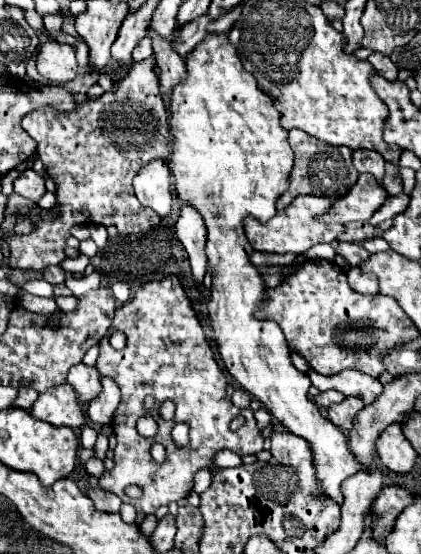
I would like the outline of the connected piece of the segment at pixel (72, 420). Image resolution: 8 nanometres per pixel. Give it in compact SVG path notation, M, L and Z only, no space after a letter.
M68 384L42 392L30 408L30 414L42 422L70 426L72 430L80 430L84 426L84 412L76 400L76 392L68 388Z

